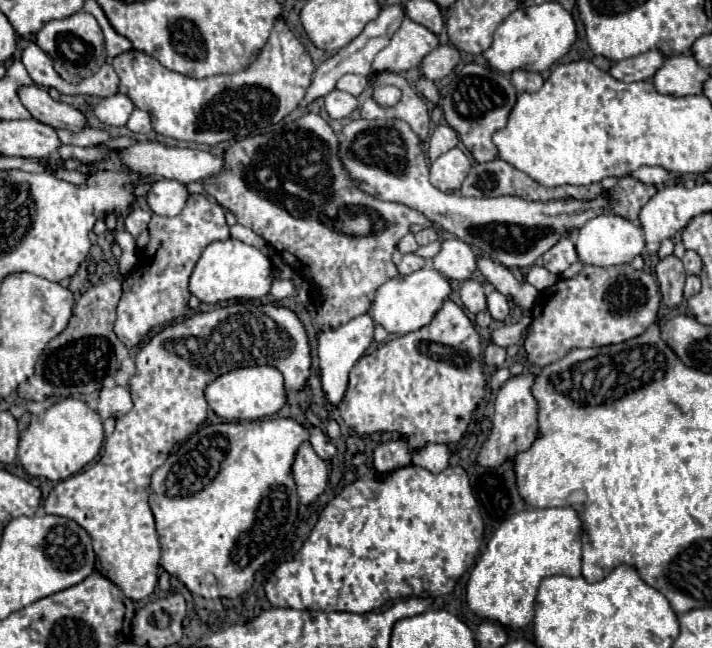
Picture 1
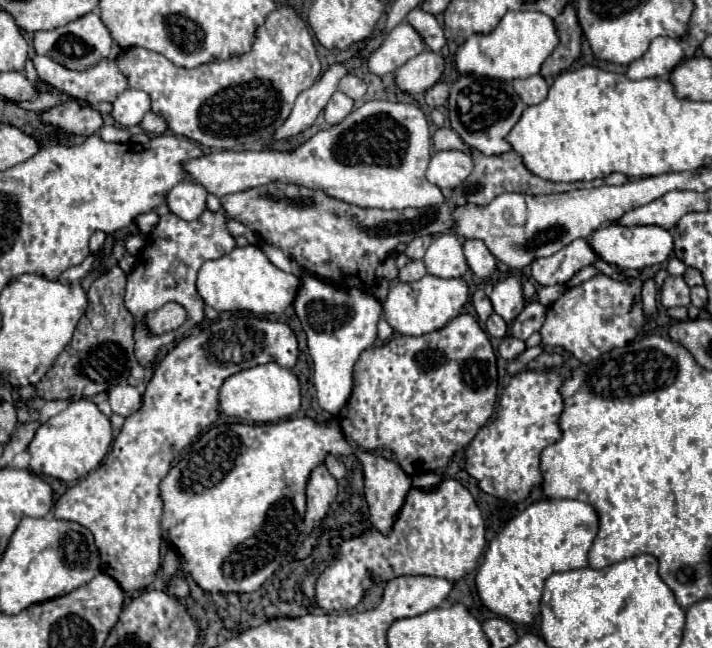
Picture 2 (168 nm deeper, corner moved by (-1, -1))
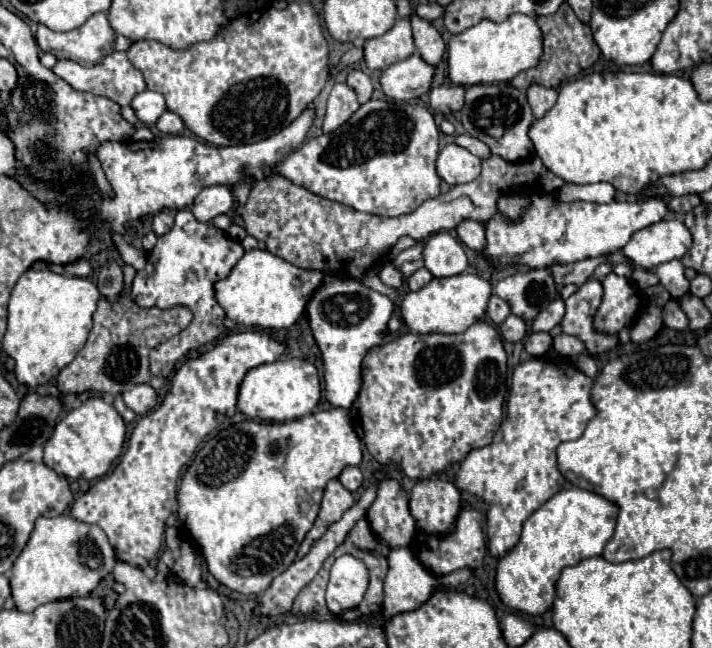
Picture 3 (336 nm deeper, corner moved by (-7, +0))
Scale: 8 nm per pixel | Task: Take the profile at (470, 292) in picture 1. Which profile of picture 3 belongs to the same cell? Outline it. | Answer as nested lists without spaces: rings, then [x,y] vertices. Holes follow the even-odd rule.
[[[491,294],[489,304],[487,304],[487,316],[489,316],[495,324],[501,324],[509,314],[511,314],[509,304],[505,304],[505,300],[501,300],[499,296]]]

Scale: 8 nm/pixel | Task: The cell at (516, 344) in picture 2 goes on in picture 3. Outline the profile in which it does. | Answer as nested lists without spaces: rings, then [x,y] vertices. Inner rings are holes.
[[[533,332],[523,340],[523,346],[531,356],[539,358],[541,354],[547,354],[547,350],[551,348],[551,336],[547,332]]]

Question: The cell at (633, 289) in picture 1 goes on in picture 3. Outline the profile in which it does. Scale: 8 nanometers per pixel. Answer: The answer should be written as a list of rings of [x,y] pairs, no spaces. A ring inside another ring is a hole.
[[[599,280],[585,282],[571,298],[565,300],[565,316],[561,320],[563,334],[579,338],[589,356],[611,352],[619,346],[617,334],[597,332],[593,326],[595,314],[603,300],[603,286]]]

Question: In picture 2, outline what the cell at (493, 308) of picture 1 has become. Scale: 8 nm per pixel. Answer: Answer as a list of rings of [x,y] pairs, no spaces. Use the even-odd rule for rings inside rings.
[[[511,275],[495,283],[489,299],[493,303],[495,313],[499,313],[507,323],[511,323],[525,307],[523,285],[517,277],[511,277]]]

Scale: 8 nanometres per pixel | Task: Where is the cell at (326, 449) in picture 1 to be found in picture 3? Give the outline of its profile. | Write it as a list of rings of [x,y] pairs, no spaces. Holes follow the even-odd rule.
[[[347,466],[339,474],[339,482],[351,492],[355,492],[361,486],[361,480],[363,480],[363,474],[361,474],[361,470],[357,466]]]

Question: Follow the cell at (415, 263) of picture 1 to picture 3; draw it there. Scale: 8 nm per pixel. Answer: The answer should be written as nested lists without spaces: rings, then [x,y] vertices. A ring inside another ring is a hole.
[[[419,268],[415,274],[411,274],[409,278],[407,278],[407,284],[409,284],[409,288],[411,290],[419,290],[419,288],[423,288],[425,284],[429,284],[431,282],[431,272],[427,270],[427,268]]]

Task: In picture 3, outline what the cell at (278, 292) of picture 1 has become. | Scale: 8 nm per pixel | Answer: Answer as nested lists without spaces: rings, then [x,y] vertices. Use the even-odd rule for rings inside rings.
[[[325,278],[307,304],[309,326],[321,350],[325,398],[331,406],[349,408],[361,388],[361,360],[369,348],[379,346],[387,332],[393,302],[357,280]]]

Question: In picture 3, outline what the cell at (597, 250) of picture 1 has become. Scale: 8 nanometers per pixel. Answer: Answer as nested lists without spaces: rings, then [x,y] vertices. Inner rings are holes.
[[[667,218],[637,230],[621,250],[635,266],[653,270],[663,262],[679,260],[691,248],[691,234],[679,218]]]

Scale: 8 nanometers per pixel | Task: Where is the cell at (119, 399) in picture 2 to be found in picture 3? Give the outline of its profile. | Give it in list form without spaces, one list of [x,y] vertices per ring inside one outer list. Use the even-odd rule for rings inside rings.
[[[135,384],[131,390],[123,392],[123,402],[127,408],[131,408],[135,414],[143,416],[157,404],[157,392],[149,384]]]

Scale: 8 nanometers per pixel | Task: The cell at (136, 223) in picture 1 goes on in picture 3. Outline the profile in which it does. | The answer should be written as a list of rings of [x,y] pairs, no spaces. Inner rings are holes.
[[[159,212],[155,218],[153,218],[153,232],[157,236],[169,232],[169,228],[173,226],[173,216],[169,212]]]

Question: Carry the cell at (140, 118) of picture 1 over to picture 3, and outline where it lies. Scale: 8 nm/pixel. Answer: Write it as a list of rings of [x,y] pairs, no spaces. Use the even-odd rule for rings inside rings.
[[[165,110],[165,112],[161,114],[161,118],[157,120],[155,126],[157,126],[157,130],[163,132],[163,134],[179,134],[179,132],[185,128],[183,120],[181,120],[177,114],[169,112],[169,110]]]

